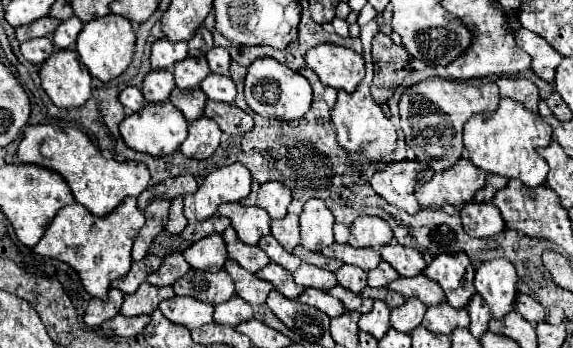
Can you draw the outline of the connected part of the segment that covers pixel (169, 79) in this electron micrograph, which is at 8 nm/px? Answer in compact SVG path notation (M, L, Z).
M168 69L150 71L142 83L142 93L148 103L168 101L172 89L174 89L174 75Z

